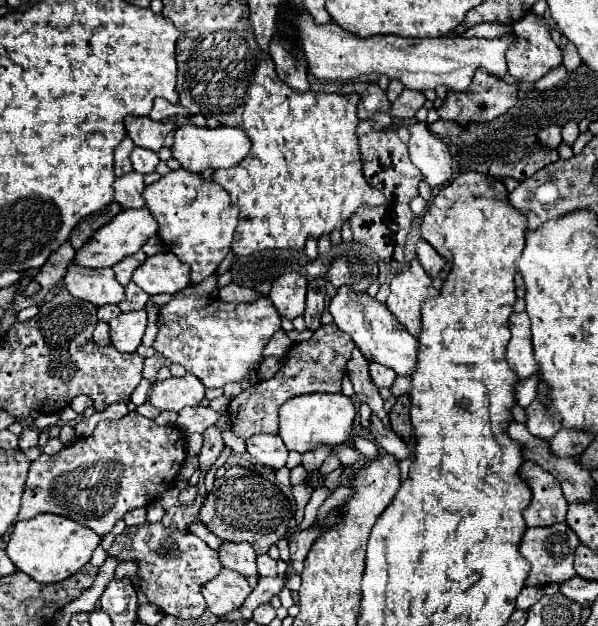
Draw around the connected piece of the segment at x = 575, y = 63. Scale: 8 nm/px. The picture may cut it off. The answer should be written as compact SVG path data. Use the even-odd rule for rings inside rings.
M568 42L566 46L564 46L564 50L562 50L562 64L566 66L566 70L576 70L580 64L582 64L582 60L580 60L580 54L578 54L578 50L576 50L576 46L572 44L572 42Z

